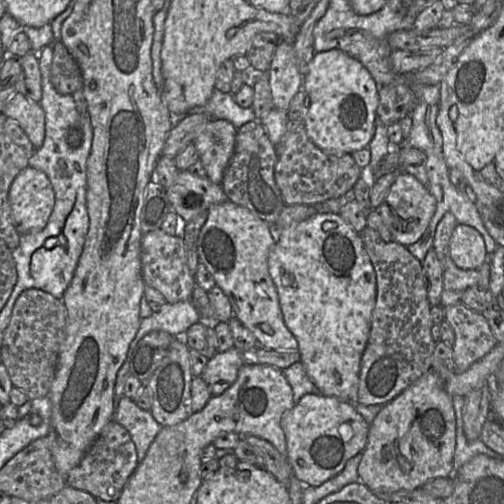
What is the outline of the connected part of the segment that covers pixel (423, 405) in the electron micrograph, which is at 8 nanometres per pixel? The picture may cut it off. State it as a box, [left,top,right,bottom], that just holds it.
[358,369,456,493]

